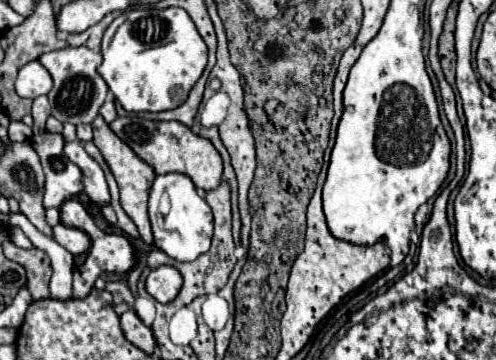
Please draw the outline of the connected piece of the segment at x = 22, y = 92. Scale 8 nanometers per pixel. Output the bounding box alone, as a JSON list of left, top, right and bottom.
[16,61,52,99]

